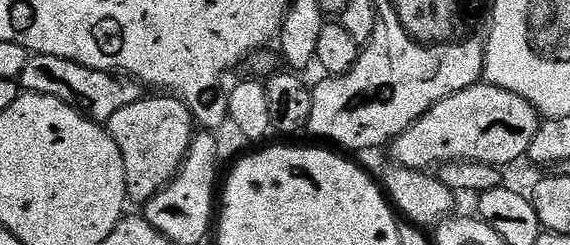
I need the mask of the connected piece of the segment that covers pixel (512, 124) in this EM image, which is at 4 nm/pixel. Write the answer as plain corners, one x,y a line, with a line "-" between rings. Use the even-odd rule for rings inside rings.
471,85
441,99
441,103
437,103
421,119
413,122
400,137
395,138
393,161
394,164
404,165
406,169
424,171
448,161
480,161
486,165
504,167
527,157
529,143
533,143
533,135
537,135
540,124
541,114
521,95
513,95
513,91
505,91
496,85

